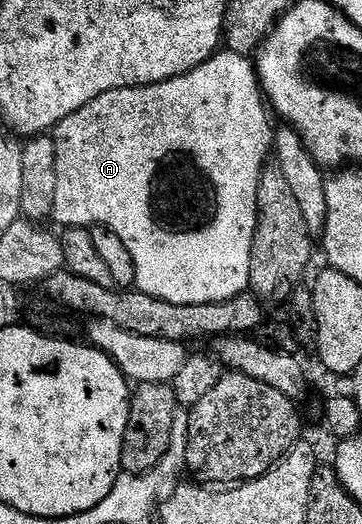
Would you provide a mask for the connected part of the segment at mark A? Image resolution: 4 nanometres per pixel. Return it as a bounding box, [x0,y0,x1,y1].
[52,51,276,303]

